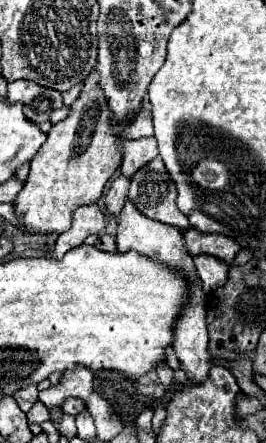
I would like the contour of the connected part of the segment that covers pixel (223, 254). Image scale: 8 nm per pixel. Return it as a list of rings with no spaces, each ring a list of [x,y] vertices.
[[[188,229],[184,233],[184,241],[192,257],[206,253],[206,255],[218,257],[220,261],[232,263],[236,253],[240,251],[236,249],[236,241],[232,241],[230,237],[220,237],[214,233],[196,233],[196,229]]]

